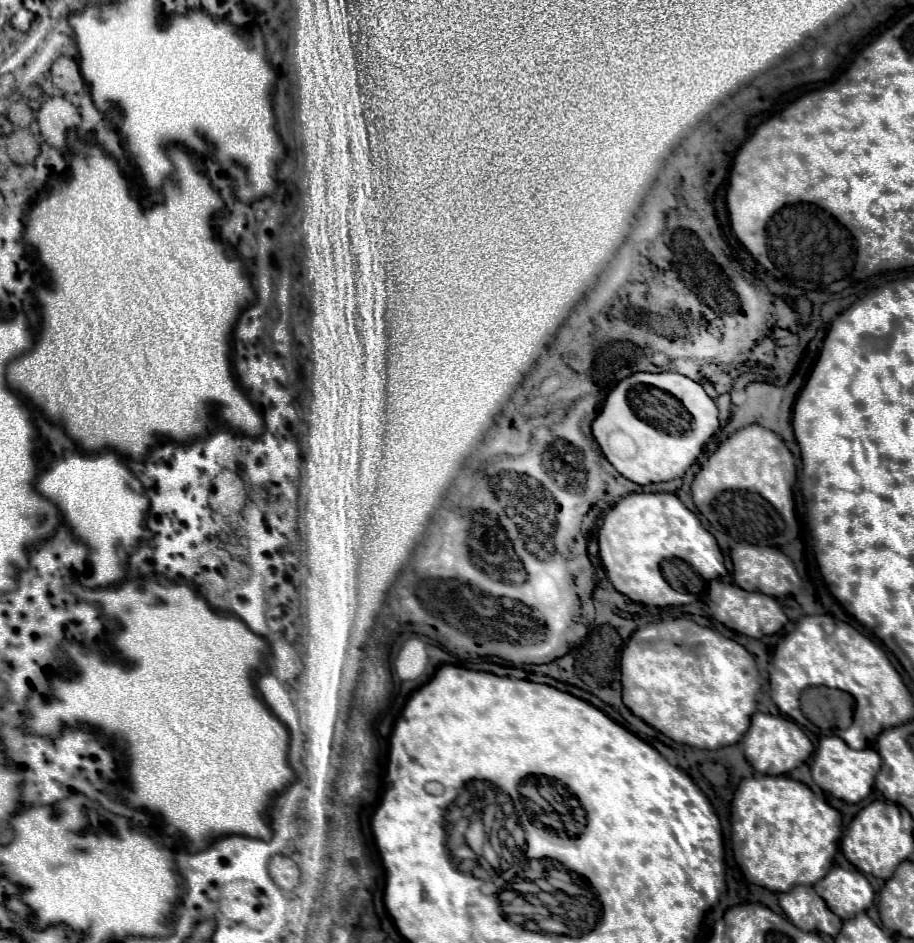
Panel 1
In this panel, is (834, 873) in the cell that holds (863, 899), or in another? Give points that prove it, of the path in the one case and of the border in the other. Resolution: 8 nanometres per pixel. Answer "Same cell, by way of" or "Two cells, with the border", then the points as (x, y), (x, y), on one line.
Same cell, by way of (859, 900), (838, 894)

